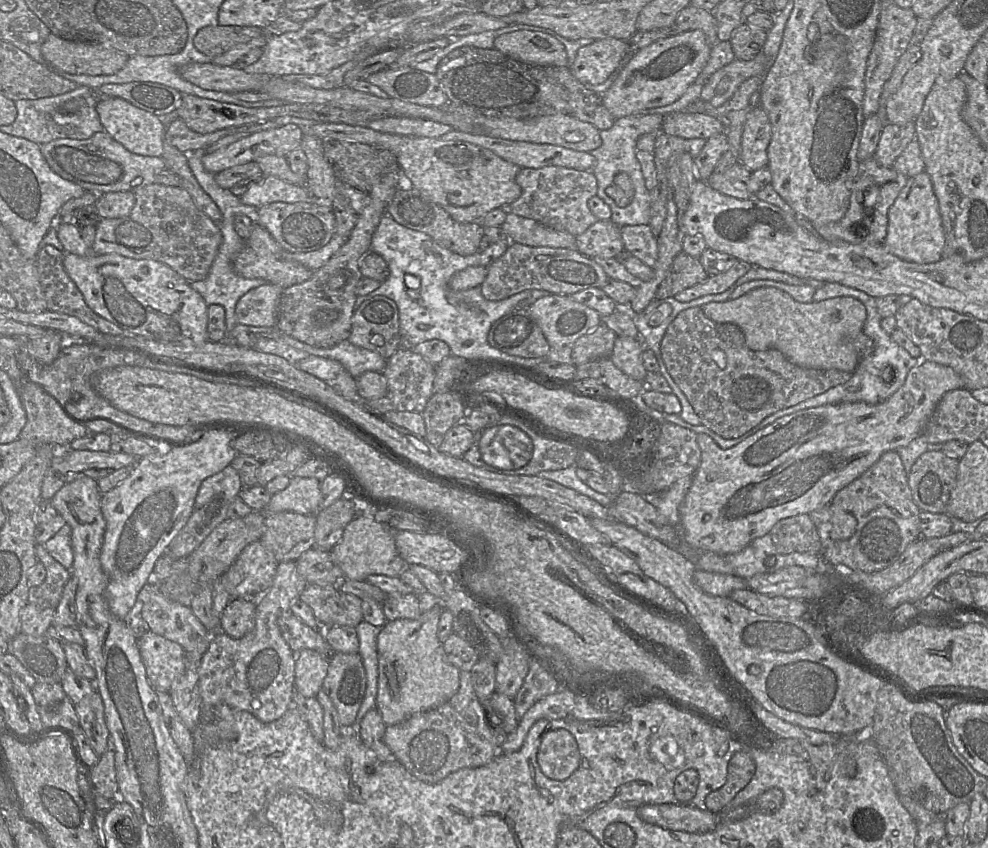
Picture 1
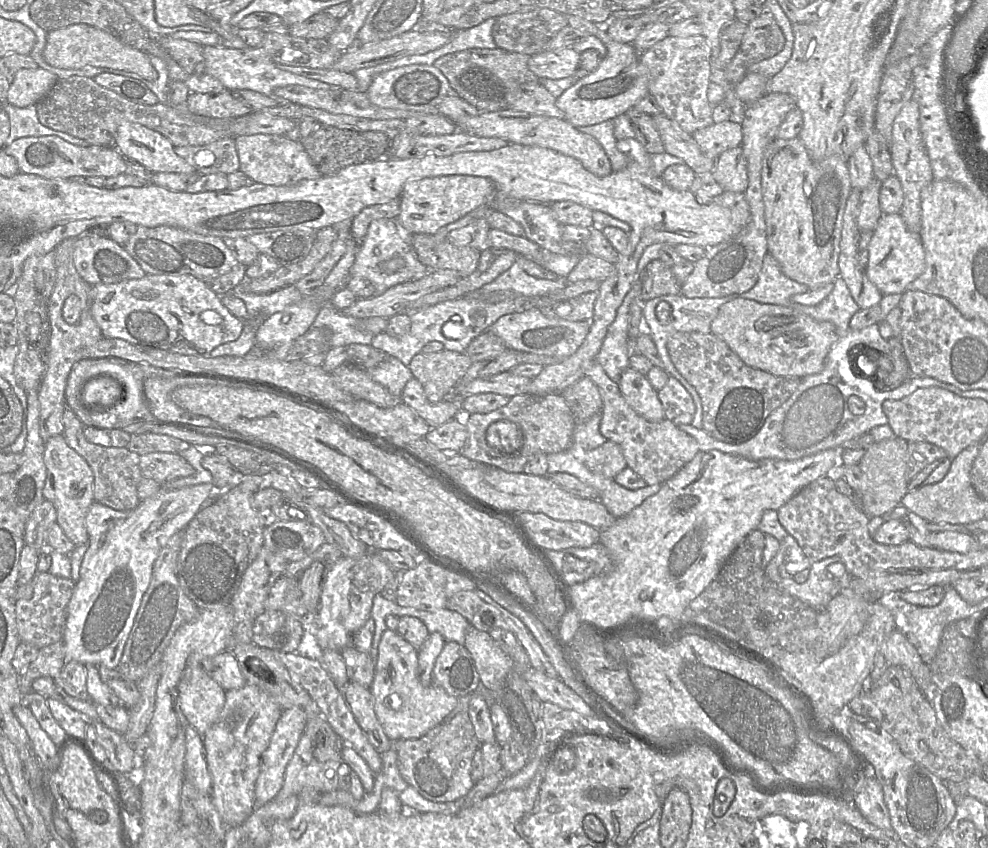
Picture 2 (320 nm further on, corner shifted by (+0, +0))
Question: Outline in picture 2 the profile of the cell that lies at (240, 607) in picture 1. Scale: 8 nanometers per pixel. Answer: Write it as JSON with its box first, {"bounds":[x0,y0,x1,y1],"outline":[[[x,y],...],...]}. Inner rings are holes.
{"bounds":[252,610,303,652],"outline":[[[265,610],[253,624],[252,643],[279,652],[295,652],[303,634],[298,617],[279,610]]]}

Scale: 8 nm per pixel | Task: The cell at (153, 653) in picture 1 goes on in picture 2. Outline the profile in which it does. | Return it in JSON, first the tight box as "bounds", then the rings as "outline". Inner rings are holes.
{"bounds":[178,666,225,736],"outline":[[[188,666],[178,684],[178,701],[189,725],[203,736],[224,707],[225,691],[202,666]]]}

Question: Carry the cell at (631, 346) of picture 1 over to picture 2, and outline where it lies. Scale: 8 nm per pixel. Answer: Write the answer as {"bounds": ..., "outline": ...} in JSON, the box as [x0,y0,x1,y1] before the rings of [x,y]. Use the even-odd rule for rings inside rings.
{"bounds":[618,367,666,422],"outline":[[[628,367],[618,384],[628,405],[641,417],[650,422],[660,422],[666,418],[658,391],[645,375]]]}

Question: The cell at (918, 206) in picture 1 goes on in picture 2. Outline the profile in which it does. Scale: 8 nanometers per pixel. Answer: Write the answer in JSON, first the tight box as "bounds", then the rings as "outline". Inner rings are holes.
{"bounds":[866,213,925,295],"outline":[[[900,213],[883,214],[869,243],[869,258],[866,266],[868,279],[883,295],[903,294],[907,290],[907,286],[924,273],[925,269],[925,251],[920,234],[908,230]]]}

